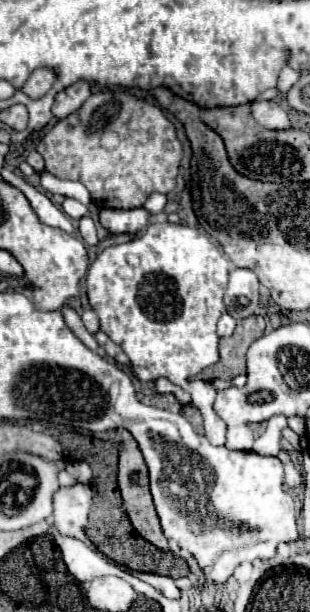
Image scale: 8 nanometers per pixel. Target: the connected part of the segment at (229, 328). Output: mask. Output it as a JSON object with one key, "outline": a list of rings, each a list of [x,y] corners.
{"outline":[[[223,314],[223,316],[219,318],[219,324],[217,324],[217,334],[219,334],[221,338],[225,338],[225,336],[231,336],[233,330],[235,330],[235,320],[233,320],[229,314]]]}

